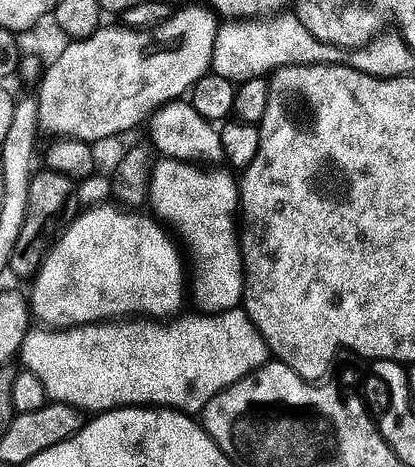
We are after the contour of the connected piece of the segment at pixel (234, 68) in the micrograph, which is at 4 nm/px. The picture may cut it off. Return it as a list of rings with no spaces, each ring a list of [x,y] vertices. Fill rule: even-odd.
[[[278,17],[270,25],[254,29],[233,22],[221,26],[213,57],[212,71],[218,77],[226,77],[231,83],[243,85],[255,79],[263,79],[281,71],[283,67],[310,66],[316,64],[345,64],[348,51],[335,43],[323,43],[310,33],[296,17]]]

